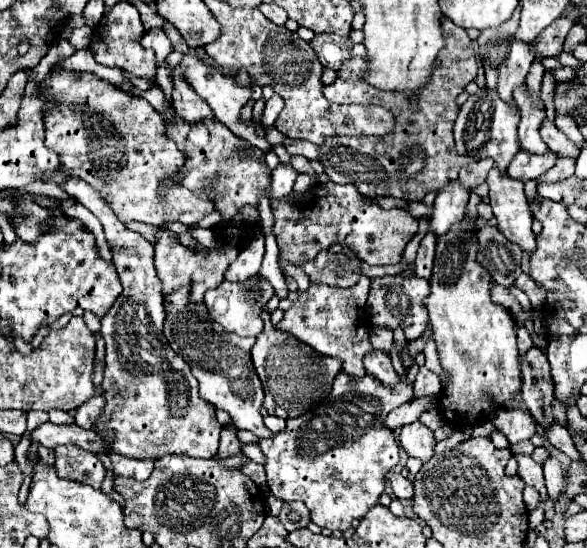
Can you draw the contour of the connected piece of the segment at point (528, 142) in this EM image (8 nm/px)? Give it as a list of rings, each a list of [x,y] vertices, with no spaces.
[[[520,87],[514,93],[514,101],[516,107],[520,111],[520,125],[518,125],[518,137],[520,137],[520,149],[532,155],[544,155],[548,153],[548,145],[544,143],[544,139],[540,137],[540,121],[544,121],[546,111],[538,109],[530,97],[528,97],[528,89]]]

